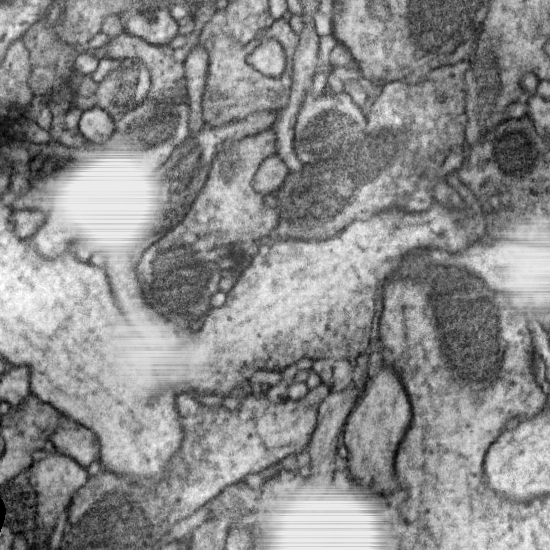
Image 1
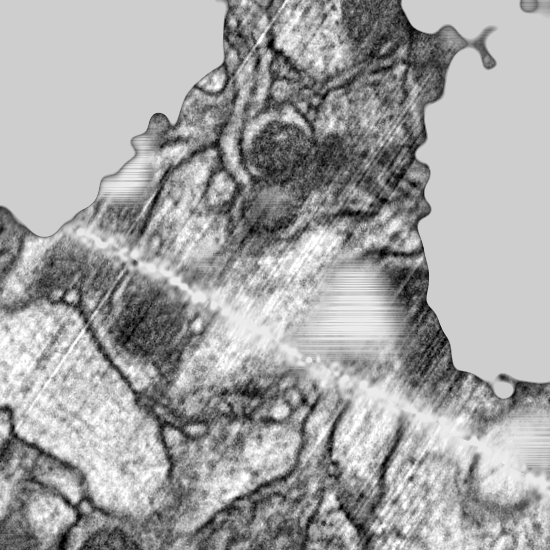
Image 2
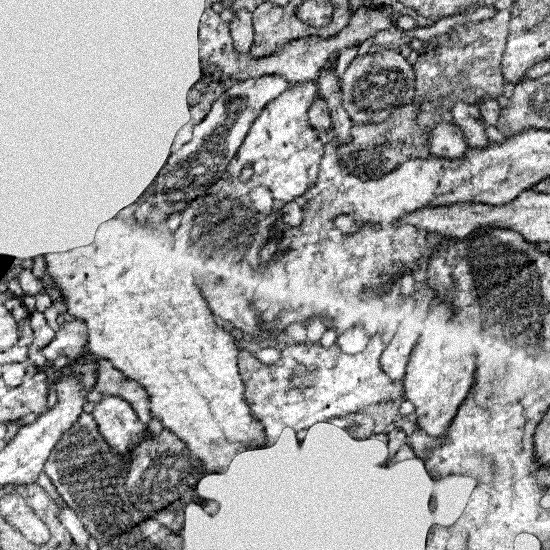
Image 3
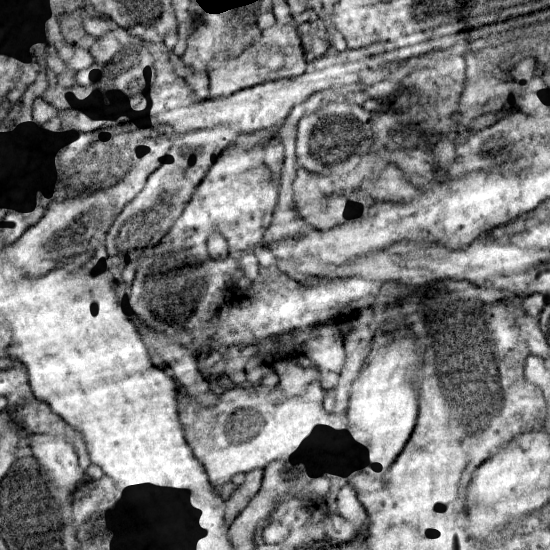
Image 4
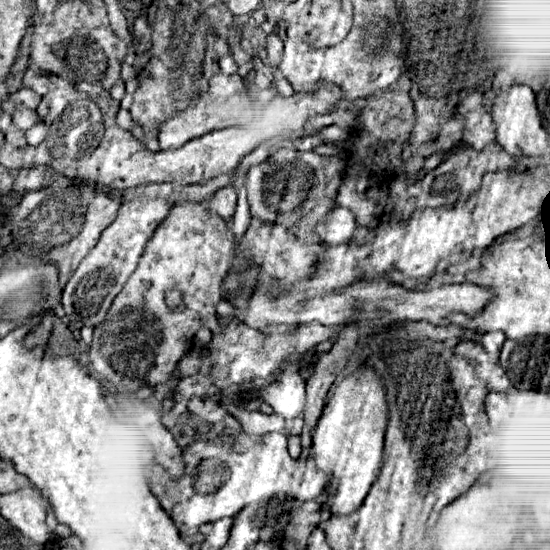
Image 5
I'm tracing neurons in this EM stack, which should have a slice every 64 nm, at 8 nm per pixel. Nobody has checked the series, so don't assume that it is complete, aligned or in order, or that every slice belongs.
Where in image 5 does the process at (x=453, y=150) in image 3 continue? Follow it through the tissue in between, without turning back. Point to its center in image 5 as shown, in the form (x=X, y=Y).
(x=340, y=226)

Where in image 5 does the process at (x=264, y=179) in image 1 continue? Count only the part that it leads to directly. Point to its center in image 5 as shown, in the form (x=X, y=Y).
(x=223, y=202)

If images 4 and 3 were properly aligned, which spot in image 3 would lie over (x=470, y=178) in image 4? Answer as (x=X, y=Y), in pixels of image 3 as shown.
(x=515, y=131)

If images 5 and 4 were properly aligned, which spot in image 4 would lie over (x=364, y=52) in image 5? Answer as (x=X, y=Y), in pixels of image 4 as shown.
(x=419, y=10)

